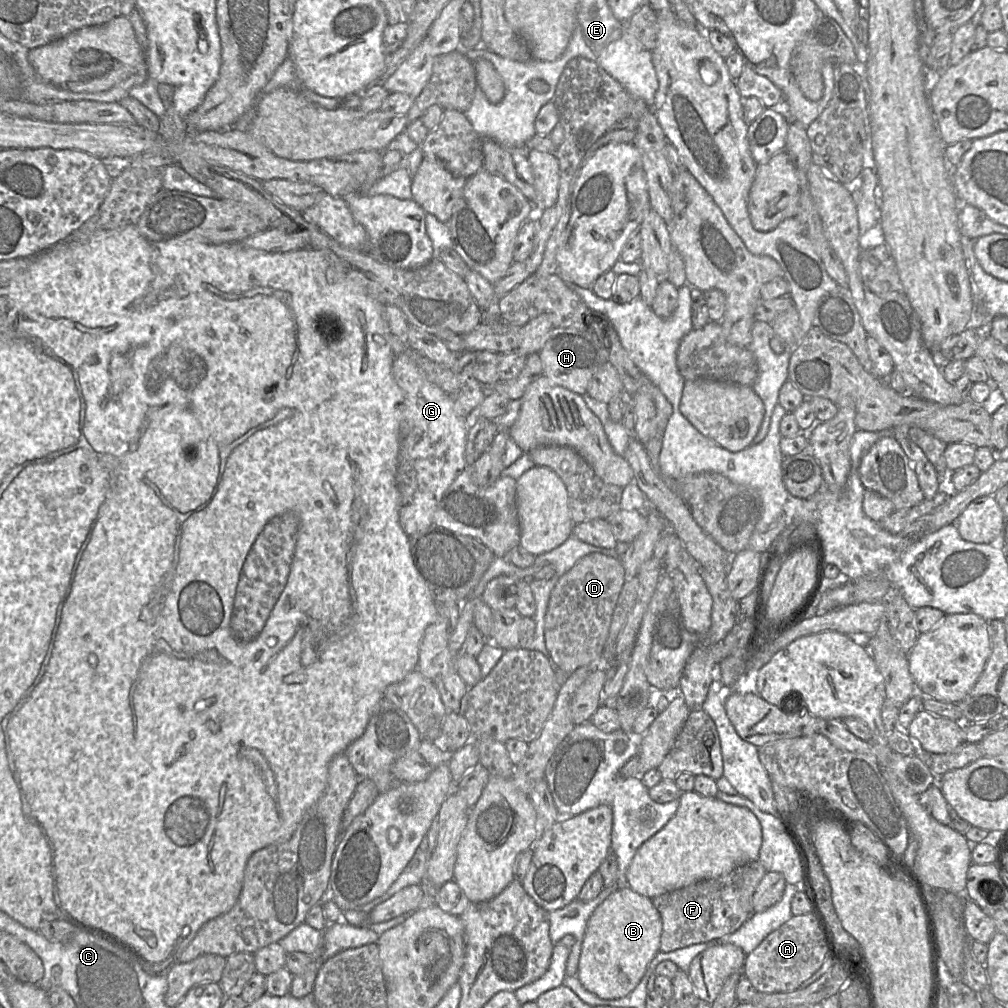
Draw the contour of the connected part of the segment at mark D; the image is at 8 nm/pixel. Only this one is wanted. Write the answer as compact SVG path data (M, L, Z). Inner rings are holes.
M602 553L587 554L565 574L551 591L545 615L544 637L548 652L563 673L601 663L612 615L625 581L619 559Z

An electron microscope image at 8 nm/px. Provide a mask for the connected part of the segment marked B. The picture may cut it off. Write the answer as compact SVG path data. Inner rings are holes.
M629 886L611 893L590 916L578 965L577 977L583 987L605 1000L629 995L660 951L662 918L652 899Z

